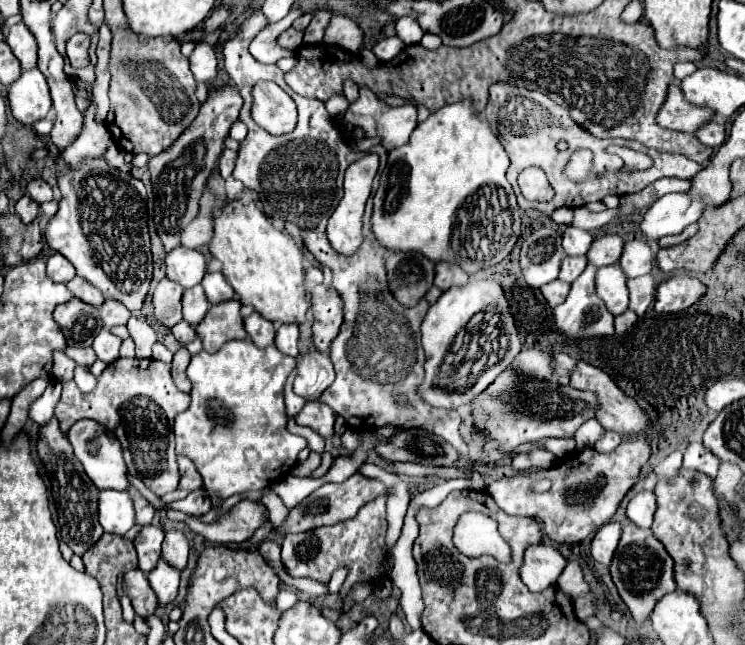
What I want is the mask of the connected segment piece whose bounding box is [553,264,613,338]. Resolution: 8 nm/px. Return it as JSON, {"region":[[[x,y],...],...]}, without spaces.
{"region":[[[587,264],[585,272],[571,284],[571,292],[567,300],[553,308],[557,328],[569,338],[593,338],[593,336],[609,336],[613,334],[613,314],[607,312],[603,300],[595,292],[595,264]]]}

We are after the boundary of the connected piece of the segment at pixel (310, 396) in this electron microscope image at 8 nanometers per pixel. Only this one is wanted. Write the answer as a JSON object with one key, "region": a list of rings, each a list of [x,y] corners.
{"region":[[[311,348],[307,354],[301,354],[301,360],[295,368],[293,392],[305,400],[317,400],[333,380],[335,372],[329,354]]]}

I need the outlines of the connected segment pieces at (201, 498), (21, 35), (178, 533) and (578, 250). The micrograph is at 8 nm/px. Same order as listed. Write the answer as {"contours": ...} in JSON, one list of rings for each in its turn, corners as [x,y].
{"contours":[[[[204,489],[191,492],[183,500],[167,504],[168,509],[178,510],[190,516],[202,516],[211,510],[210,498]]],[[[17,22],[17,24],[13,24],[13,26],[9,28],[7,42],[9,42],[11,50],[15,52],[15,56],[19,58],[23,70],[35,68],[39,48],[37,48],[37,42],[35,42],[33,34],[29,32],[29,28],[27,28],[23,22]]],[[[169,528],[165,532],[165,540],[163,540],[163,558],[171,566],[183,570],[187,566],[187,554],[189,554],[189,542],[187,542],[183,530]]],[[[569,226],[569,228],[563,232],[563,248],[565,248],[565,254],[567,254],[567,256],[587,254],[587,250],[591,248],[591,244],[593,244],[593,236],[591,236],[587,230]]]]}

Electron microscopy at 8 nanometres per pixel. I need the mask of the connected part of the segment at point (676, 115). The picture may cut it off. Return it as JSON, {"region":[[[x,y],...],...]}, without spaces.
{"region":[[[677,80],[669,86],[667,100],[657,114],[659,126],[669,128],[669,130],[689,132],[689,134],[697,132],[699,128],[709,124],[713,118],[715,118],[715,114],[711,112],[711,108],[687,104],[685,94],[681,92],[681,86]]]}

